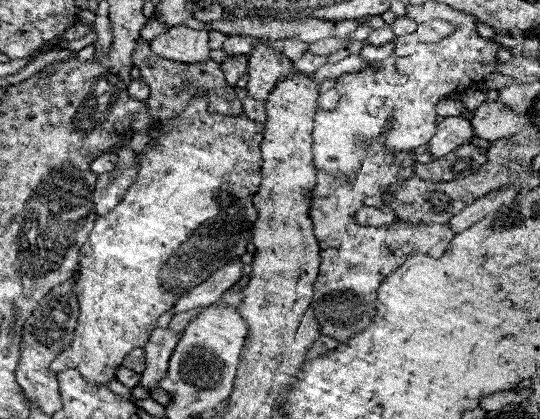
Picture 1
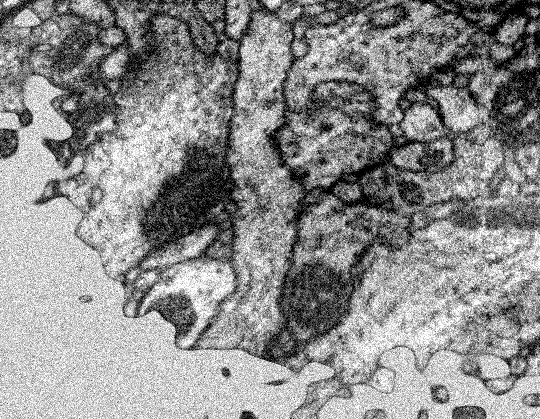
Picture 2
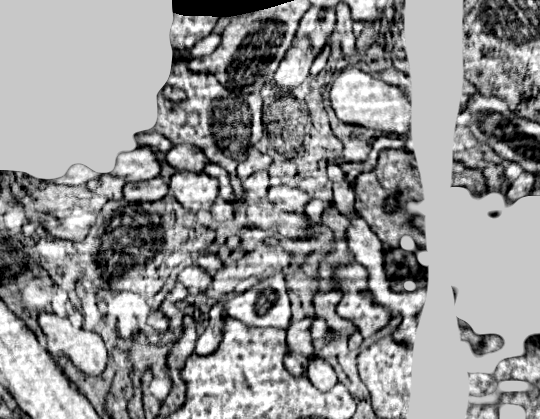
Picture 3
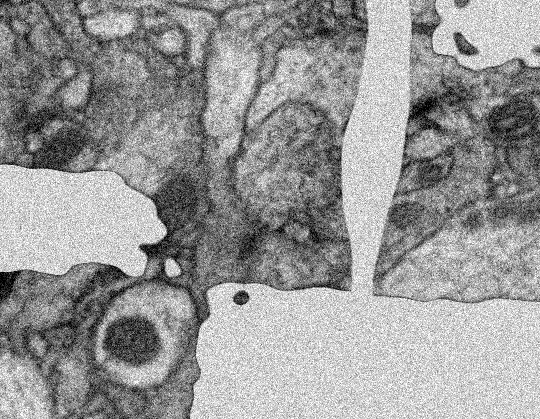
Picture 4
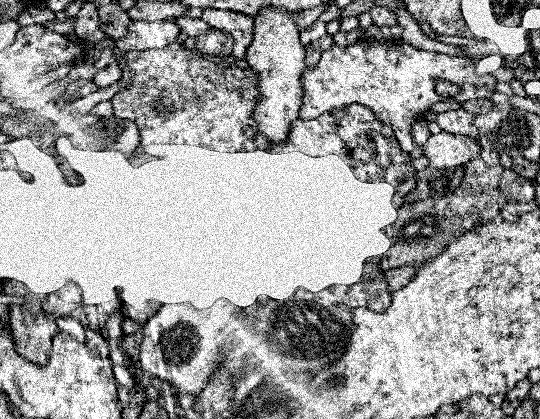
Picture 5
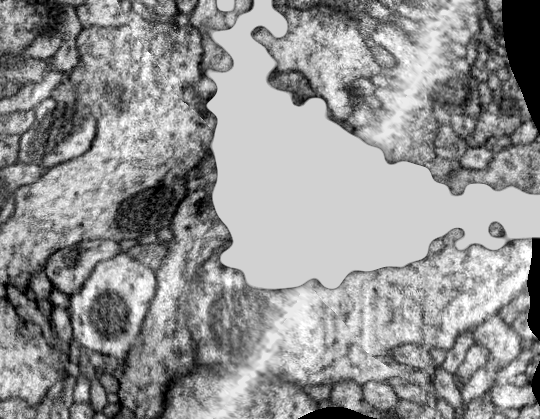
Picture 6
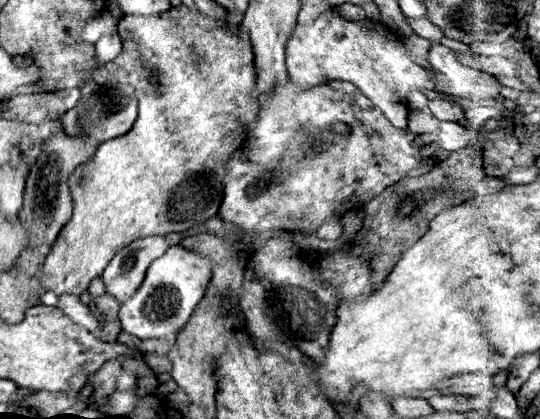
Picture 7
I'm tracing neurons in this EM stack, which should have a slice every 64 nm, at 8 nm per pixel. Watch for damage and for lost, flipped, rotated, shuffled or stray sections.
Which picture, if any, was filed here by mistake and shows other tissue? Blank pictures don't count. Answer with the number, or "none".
3

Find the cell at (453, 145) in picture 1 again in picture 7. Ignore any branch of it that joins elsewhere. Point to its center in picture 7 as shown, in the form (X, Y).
(453, 136)

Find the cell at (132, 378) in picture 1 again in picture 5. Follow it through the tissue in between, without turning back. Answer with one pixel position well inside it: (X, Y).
(97, 345)

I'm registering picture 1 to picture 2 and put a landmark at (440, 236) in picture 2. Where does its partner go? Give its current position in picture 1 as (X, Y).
(480, 238)

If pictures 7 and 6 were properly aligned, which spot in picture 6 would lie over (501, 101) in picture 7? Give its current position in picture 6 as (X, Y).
(457, 63)

